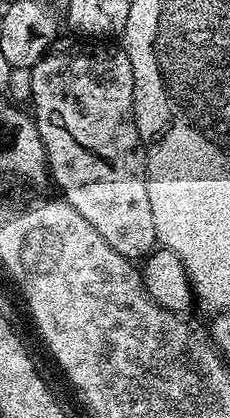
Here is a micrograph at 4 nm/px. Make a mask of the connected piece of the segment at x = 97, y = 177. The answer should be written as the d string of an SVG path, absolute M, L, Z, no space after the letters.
M64 36L57 37L56 41L53 42L52 47L42 56L42 60L38 60L38 64L33 66L30 71L30 77L32 77L32 106L30 105L31 113L34 115L34 121L38 132L42 136L42 144L46 148L46 156L48 157L48 172L51 181L56 181L56 186L59 193L62 195L64 201L69 202L75 210L82 215L88 223L98 231L98 236L102 236L102 240L106 240L106 244L110 244L110 248L114 248L114 252L118 252L118 256L126 256L133 260L143 260L152 253L153 250L157 249L158 239L156 236L156 229L154 228L154 212L150 212L150 192L148 191L148 164L146 161L146 151L144 149L143 142L140 141L140 133L136 127L136 117L134 116L134 68L130 64L130 56L125 52L123 45L116 44L116 46L108 46L112 44L105 44L100 40L81 40L76 36L68 36L72 38L64 38Z

